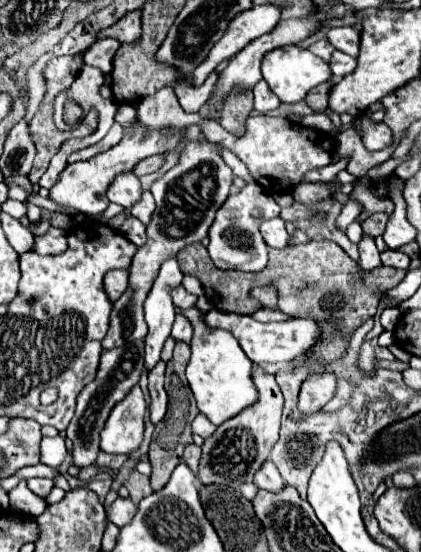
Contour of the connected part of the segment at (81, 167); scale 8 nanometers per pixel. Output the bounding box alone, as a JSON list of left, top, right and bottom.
[49,105,181,217]

